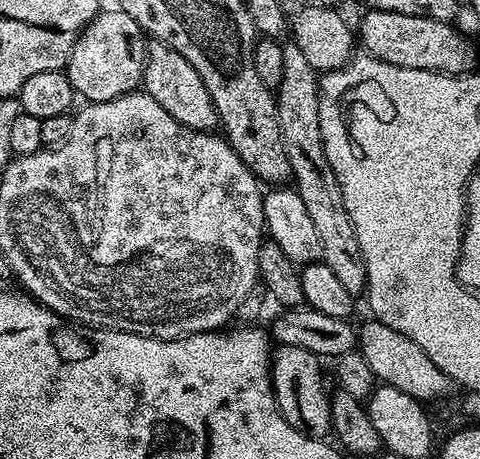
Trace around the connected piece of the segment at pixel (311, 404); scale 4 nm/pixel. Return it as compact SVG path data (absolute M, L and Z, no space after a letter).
M279 345L270 359L270 386L274 389L278 410L288 425L296 428L296 432L307 434L309 438L325 439L332 430L331 391L326 390L326 378L322 375L321 364L317 355L304 348Z

